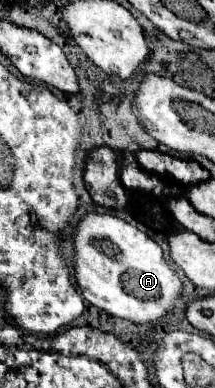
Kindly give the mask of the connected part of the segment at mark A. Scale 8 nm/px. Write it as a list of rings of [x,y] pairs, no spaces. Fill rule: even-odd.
[[[87,212],[73,232],[73,264],[81,294],[111,316],[147,324],[161,320],[181,294],[181,280],[165,262],[155,240],[113,214]]]

